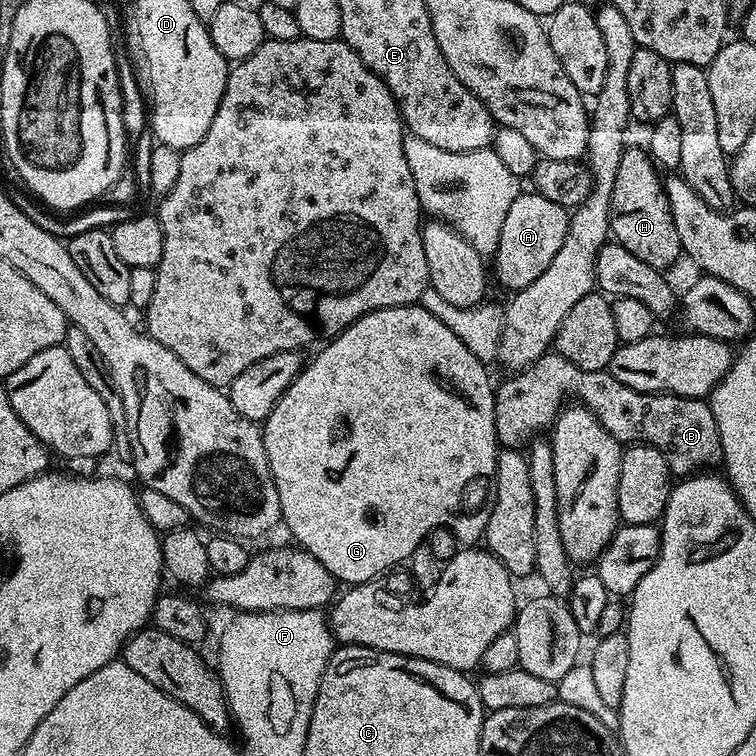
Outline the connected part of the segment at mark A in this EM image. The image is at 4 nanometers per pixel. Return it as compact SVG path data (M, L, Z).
M535 190L521 191L514 202L510 202L510 211L506 214L506 222L502 222L502 234L498 238L498 246L494 253L496 260L496 272L494 268L494 280L507 290L519 290L530 286L546 266L550 266L554 254L558 254L558 249L562 246L562 238L566 238L566 230L570 219L569 209L558 206L558 202L550 202L550 198L542 198L542 194Z

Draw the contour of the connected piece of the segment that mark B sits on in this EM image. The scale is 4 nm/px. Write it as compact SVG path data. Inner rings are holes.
M549 350L542 358L538 358L530 366L513 371L504 381L499 381L495 389L496 409L494 410L494 426L496 427L497 441L504 448L523 449L532 443L541 434L547 433L555 424L557 416L565 407L567 396L573 396L573 401L579 402L588 408L606 426L610 435L619 440L621 445L649 444L664 453L668 460L668 467L677 477L687 478L697 470L708 470L711 464L719 465L720 435L718 434L718 422L714 422L714 414L710 410L707 399L695 400L685 396L675 396L669 392L639 392L630 390L630 386L622 386L618 378L614 378L608 371L587 372L574 362L562 358L560 353Z

